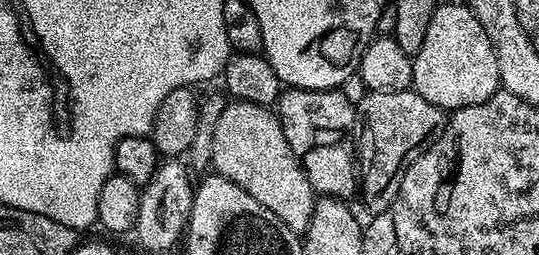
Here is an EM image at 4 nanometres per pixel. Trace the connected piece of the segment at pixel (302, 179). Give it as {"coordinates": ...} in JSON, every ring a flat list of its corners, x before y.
{"coordinates":[[227,102,213,134,210,167,228,181,240,185,244,193,252,193,252,197,256,197,260,205,272,209,288,229,302,233,312,221,316,192,292,153,288,137,284,137,282,122,270,107]]}

